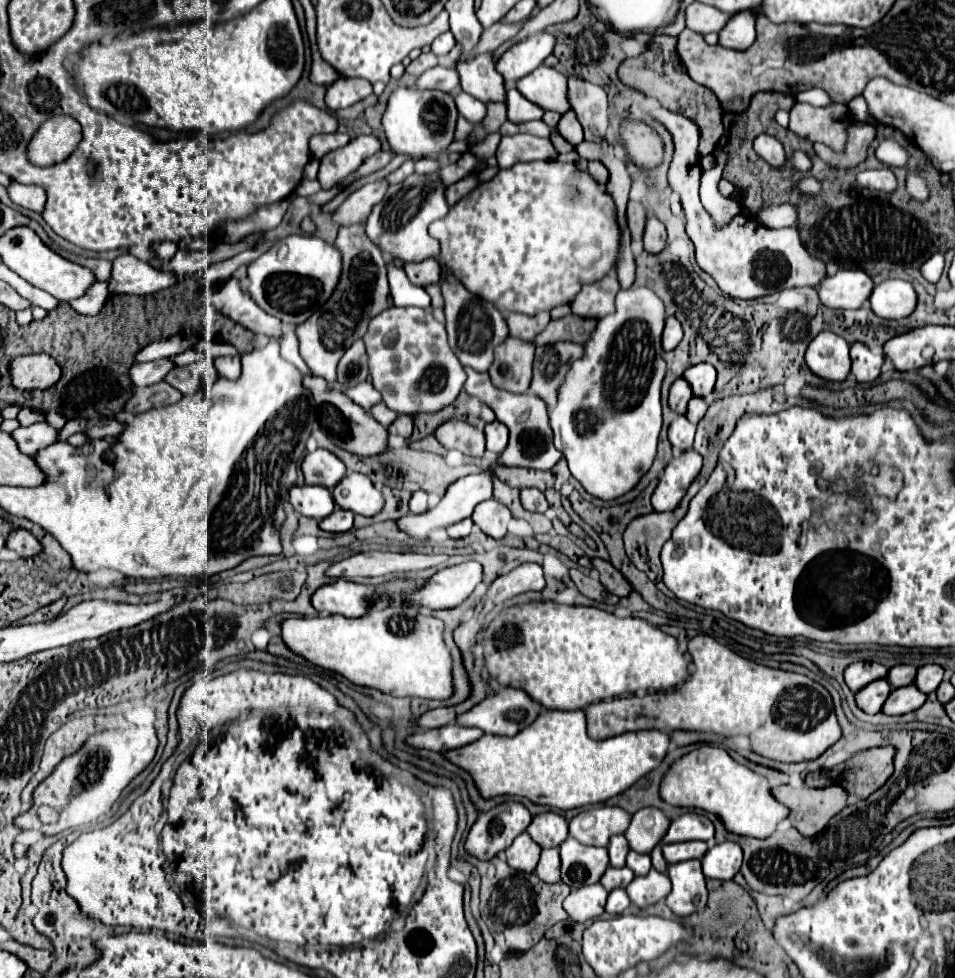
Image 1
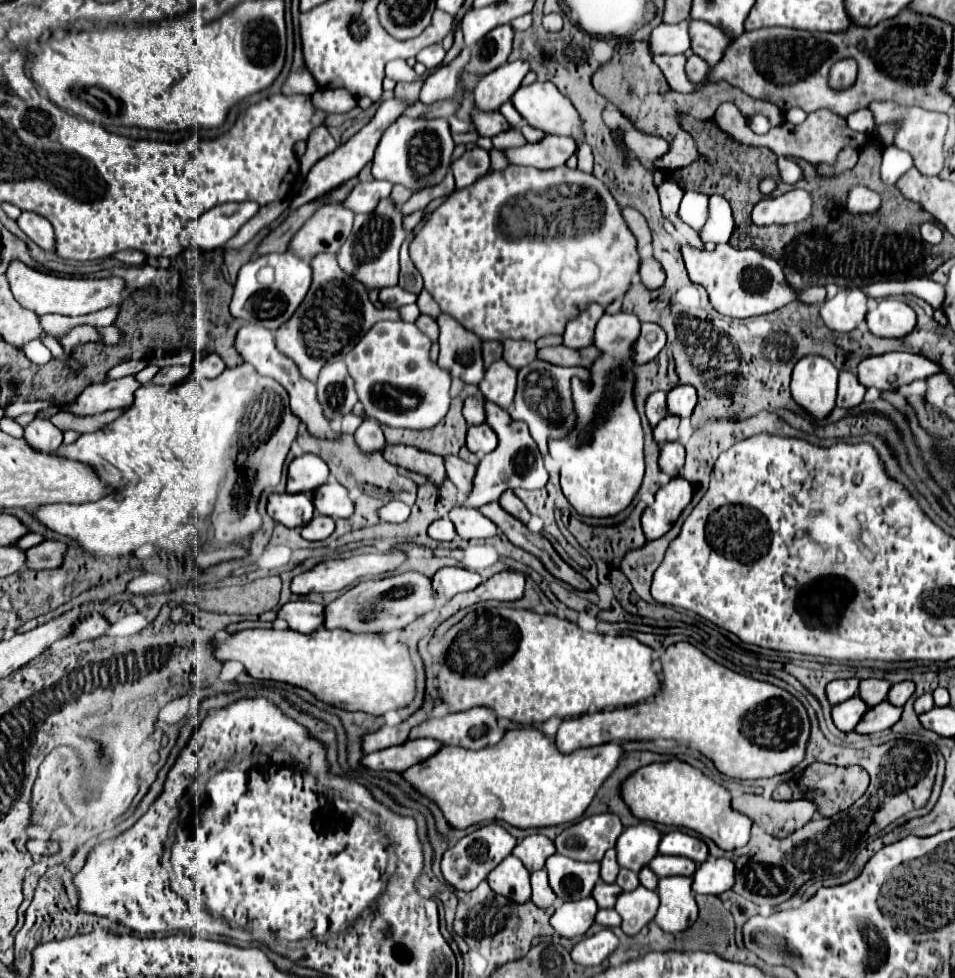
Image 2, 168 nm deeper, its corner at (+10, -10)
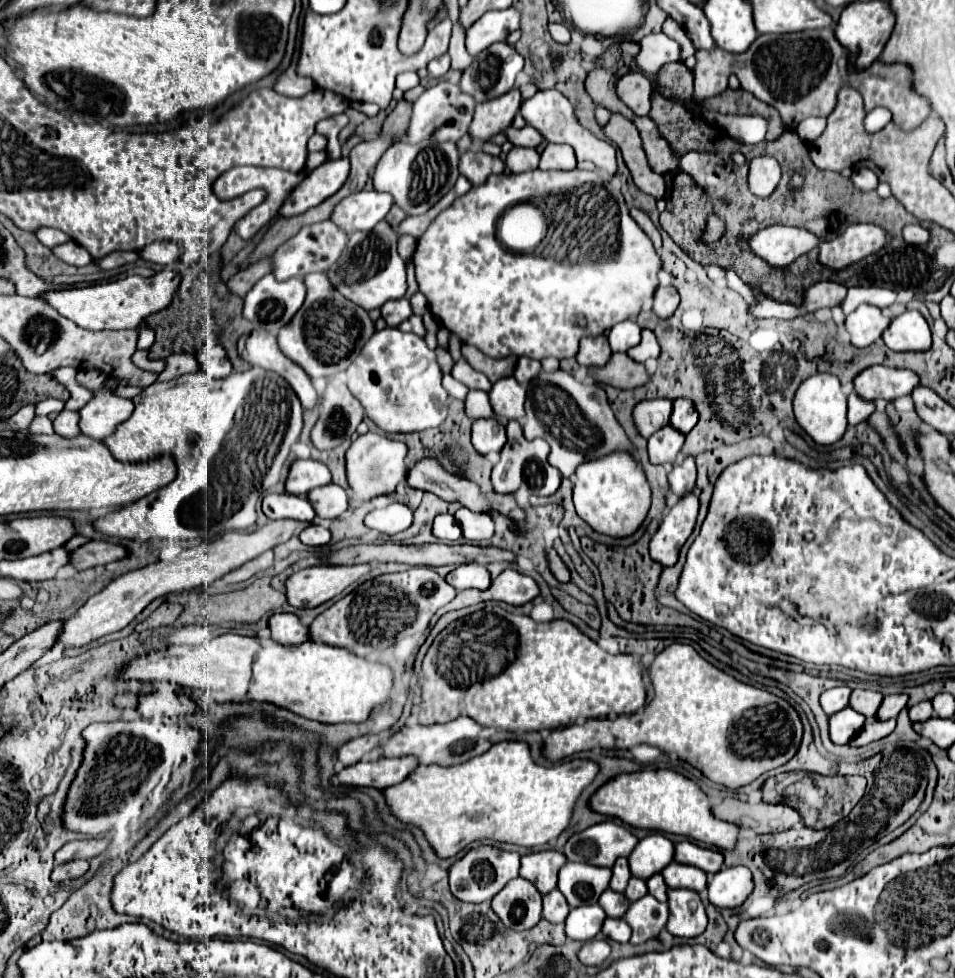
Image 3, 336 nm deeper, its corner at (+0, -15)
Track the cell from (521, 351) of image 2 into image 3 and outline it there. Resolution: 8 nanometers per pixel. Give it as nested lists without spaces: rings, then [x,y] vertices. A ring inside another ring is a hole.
[[[520,357],[518,365],[516,365],[516,371],[514,371],[514,379],[520,385],[526,387],[538,373],[540,373],[540,361],[534,361],[534,359],[528,359],[528,357]]]

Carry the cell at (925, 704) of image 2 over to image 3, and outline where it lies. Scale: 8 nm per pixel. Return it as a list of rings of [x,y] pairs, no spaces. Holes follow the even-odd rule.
[[[922,701],[922,703],[914,705],[914,707],[910,707],[908,715],[910,715],[910,721],[928,721],[932,717],[932,703]]]

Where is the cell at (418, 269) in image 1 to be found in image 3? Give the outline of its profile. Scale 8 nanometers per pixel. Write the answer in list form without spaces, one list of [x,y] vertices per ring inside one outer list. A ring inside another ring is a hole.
[[[396,299],[396,301],[388,301],[382,305],[382,319],[386,321],[388,327],[398,327],[404,319],[408,319],[408,315],[412,315],[410,311],[410,301],[408,299]]]

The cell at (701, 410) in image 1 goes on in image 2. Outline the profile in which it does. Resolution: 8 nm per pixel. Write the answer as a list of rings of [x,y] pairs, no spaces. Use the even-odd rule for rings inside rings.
[[[668,414],[668,416],[654,428],[654,438],[656,438],[656,442],[662,446],[664,442],[678,440],[678,424],[680,424],[680,418],[678,418],[676,414]]]

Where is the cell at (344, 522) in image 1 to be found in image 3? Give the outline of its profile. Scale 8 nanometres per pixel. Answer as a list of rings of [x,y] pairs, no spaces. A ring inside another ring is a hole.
[[[310,525],[300,533],[300,541],[310,547],[320,547],[330,541],[330,531],[322,525]]]

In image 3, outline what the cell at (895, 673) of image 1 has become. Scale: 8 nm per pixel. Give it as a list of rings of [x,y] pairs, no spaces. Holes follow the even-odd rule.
[[[854,689],[850,693],[850,707],[858,713],[862,713],[864,717],[874,717],[878,707],[882,703],[882,695],[876,691],[864,691],[864,689]]]

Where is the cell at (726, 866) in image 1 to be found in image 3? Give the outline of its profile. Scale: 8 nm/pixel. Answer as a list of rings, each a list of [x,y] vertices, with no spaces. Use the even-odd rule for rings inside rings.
[[[722,867],[708,877],[708,899],[718,909],[740,907],[752,889],[752,873],[746,867]]]

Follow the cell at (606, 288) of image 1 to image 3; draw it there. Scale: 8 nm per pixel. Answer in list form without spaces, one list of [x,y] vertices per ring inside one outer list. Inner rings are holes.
[[[600,335],[596,339],[584,337],[580,341],[580,351],[576,355],[576,361],[582,367],[604,367],[610,361],[610,355],[612,355],[612,349],[604,335]]]

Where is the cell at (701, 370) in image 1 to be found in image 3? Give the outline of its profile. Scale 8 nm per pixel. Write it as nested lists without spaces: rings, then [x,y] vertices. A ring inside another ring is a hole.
[[[676,399],[672,407],[672,417],[670,417],[670,427],[680,431],[682,435],[690,433],[692,427],[698,423],[698,413],[694,411],[694,403],[688,399]]]

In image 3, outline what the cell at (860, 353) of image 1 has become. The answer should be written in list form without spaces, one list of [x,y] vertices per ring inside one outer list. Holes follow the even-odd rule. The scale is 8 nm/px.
[[[856,393],[848,395],[848,425],[858,425],[862,421],[866,421],[870,415],[874,413],[874,403],[872,401],[864,401],[860,399]]]

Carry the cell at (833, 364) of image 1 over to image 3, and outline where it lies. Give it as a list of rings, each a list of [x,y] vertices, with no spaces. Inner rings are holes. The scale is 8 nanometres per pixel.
[[[818,373],[812,379],[806,379],[794,397],[794,417],[798,425],[812,437],[816,445],[832,445],[842,439],[846,431],[846,395],[840,389],[840,381],[836,375]]]

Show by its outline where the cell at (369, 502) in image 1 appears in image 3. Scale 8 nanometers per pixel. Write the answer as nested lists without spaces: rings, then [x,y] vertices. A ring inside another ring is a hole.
[[[334,483],[326,487],[316,487],[314,491],[310,491],[308,501],[316,511],[316,517],[322,517],[322,519],[336,519],[348,509],[346,491]]]

